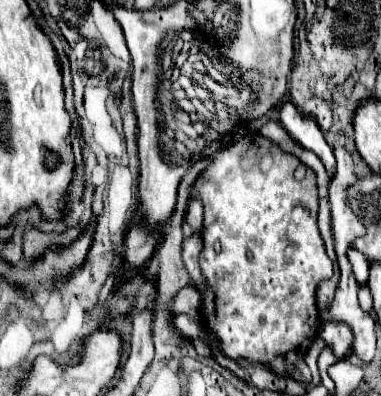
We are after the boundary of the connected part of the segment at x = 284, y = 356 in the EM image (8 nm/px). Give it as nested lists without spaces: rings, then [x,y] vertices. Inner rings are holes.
[[[251,132],[237,144],[225,148],[199,174],[193,184],[191,198],[199,198],[203,202],[205,222],[211,225],[201,230],[201,270],[209,282],[209,290],[203,294],[201,312],[205,326],[219,340],[221,352],[235,360],[245,358],[261,362],[277,374],[291,374],[293,368],[299,368],[309,380],[311,372],[303,362],[303,356],[317,336],[321,322],[315,304],[315,290],[321,280],[331,278],[333,262],[327,256],[323,238],[317,230],[319,200],[315,172],[307,170],[305,178],[299,182],[293,176],[299,164],[301,162],[293,154],[283,152],[269,138]],[[215,242],[221,244],[219,252],[215,250]]]

